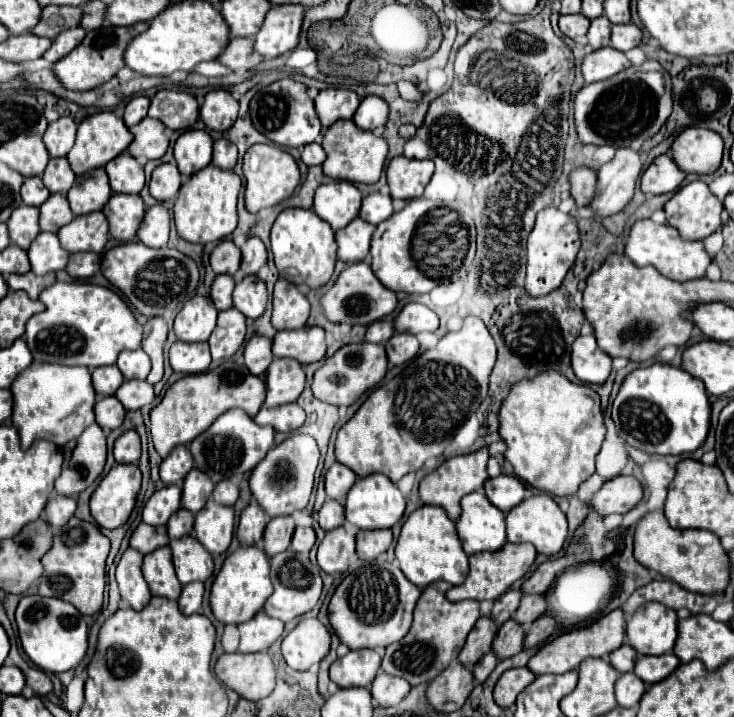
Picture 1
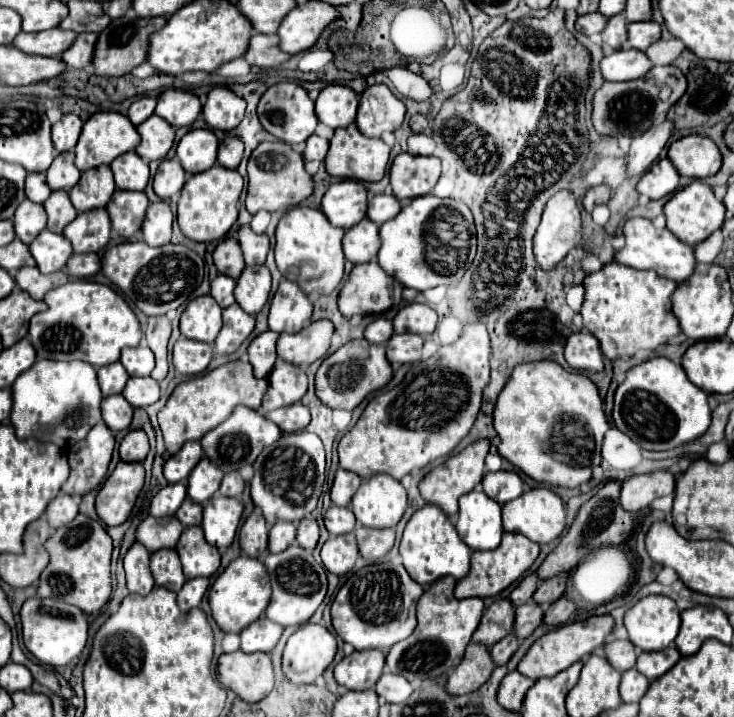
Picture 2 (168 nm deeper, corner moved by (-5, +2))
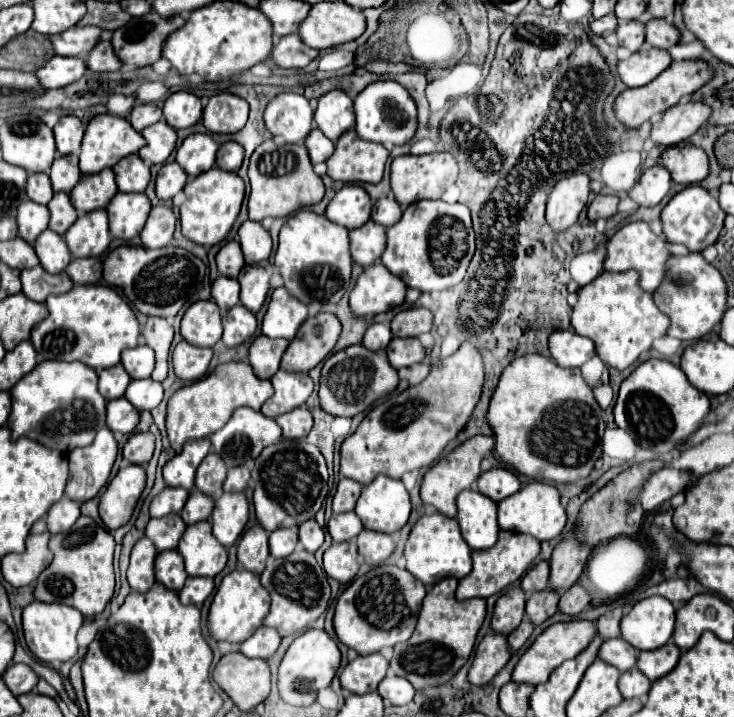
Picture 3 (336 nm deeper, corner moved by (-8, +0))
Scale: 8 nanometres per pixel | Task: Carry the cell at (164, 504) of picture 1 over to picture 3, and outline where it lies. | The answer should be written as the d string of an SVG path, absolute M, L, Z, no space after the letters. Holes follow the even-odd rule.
M166 487L160 495L156 495L150 503L150 515L152 517L164 517L168 513L180 513L186 499L188 499L188 491L184 491L184 487Z

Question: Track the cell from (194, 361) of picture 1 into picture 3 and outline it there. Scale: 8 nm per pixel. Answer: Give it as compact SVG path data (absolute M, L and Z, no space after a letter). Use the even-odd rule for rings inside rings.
M180 341L172 351L174 373L184 381L202 379L208 371L210 359L212 359L212 349L202 349L186 341Z

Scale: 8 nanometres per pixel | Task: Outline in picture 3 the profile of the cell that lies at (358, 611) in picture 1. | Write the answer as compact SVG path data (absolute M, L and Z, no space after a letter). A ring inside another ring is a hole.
M396 565L374 567L366 575L356 577L338 597L334 611L336 635L346 647L356 649L360 655L378 653L382 647L394 647L396 643L408 641L416 629L424 595L424 585L406 569Z

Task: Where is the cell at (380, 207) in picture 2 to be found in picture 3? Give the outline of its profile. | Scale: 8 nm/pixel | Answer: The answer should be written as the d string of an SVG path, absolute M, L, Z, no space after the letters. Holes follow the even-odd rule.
M388 195L388 197L382 197L374 203L374 209L372 209L372 219L384 227L390 227L394 225L396 221L400 221L400 215L402 215L402 207L398 205L398 201Z

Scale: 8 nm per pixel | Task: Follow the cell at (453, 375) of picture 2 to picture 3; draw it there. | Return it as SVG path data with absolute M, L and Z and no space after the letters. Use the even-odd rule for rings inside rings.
M466 341L466 343L462 343L462 347L454 355L434 361L432 369L430 369L430 375L422 383L418 383L414 387L408 387L402 393L390 395L388 399L384 399L380 405L376 405L362 419L358 429L350 437L346 437L344 443L342 443L340 475L350 477L350 479L354 479L362 485L368 485L380 473L388 475L388 477L394 477L394 479L400 479L408 471L430 467L440 457L444 447L464 429L464 425L472 417L472 411L474 411L474 407L480 399L480 393L482 393L482 385L484 385L482 355L480 355L476 345Z

